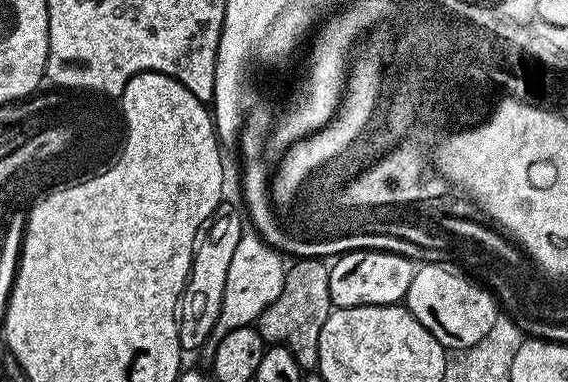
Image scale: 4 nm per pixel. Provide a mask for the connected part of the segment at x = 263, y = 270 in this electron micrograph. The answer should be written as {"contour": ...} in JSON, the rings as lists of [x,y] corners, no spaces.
{"contour":[[[242,232],[239,243],[235,247],[235,256],[231,259],[231,267],[227,267],[227,287],[223,287],[223,303],[219,311],[219,319],[215,319],[215,327],[209,332],[204,348],[212,351],[217,348],[219,343],[223,343],[225,336],[231,335],[231,331],[239,331],[239,327],[252,326],[257,317],[263,315],[263,311],[267,311],[267,307],[271,307],[271,303],[275,303],[275,299],[279,299],[279,291],[283,291],[286,268],[286,258],[277,250],[272,249],[257,232]]]}

